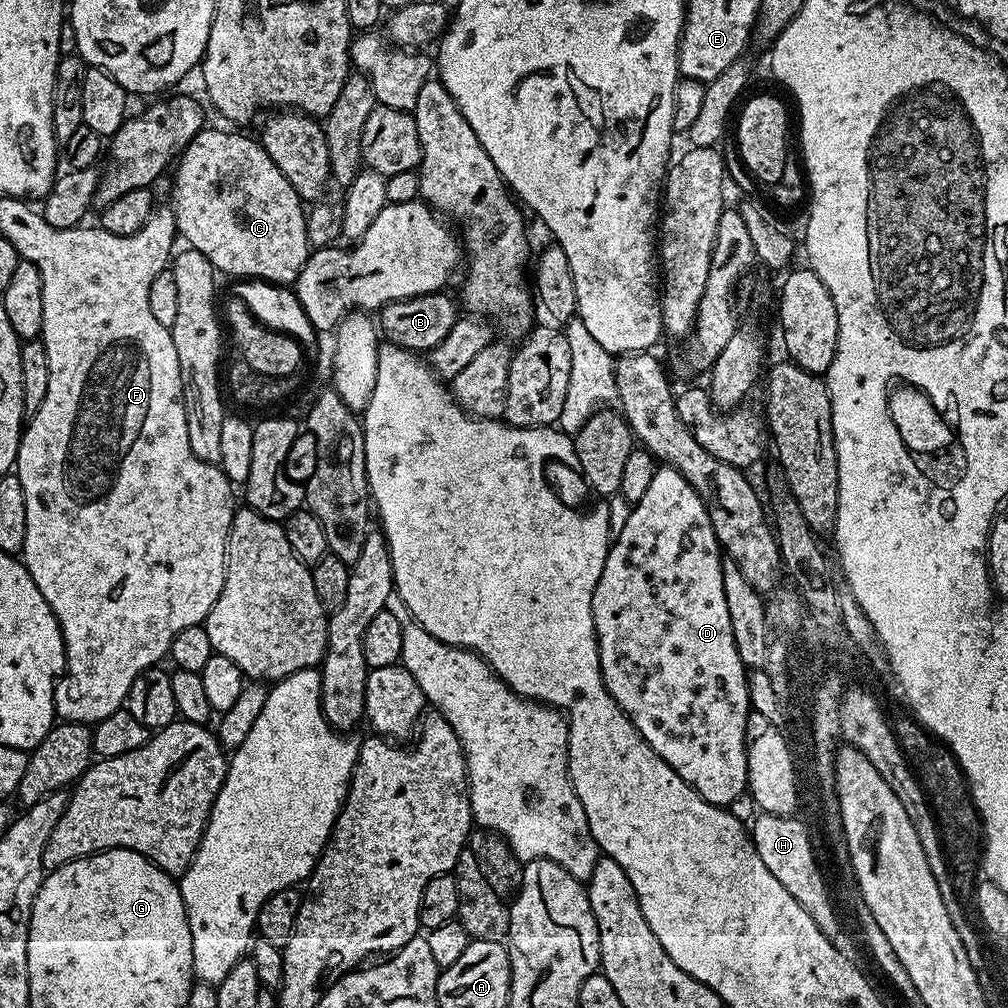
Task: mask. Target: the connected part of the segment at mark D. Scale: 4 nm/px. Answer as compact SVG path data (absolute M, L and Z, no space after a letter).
M671 466L657 467L645 496L631 505L631 512L626 526L622 529L622 534L618 534L616 539L611 541L606 566L602 566L602 578L598 578L598 586L594 590L592 613L602 678L614 702L618 702L618 706L622 706L622 710L632 719L642 738L646 738L646 742L654 750L654 754L663 758L700 797L711 804L732 806L740 795L745 795L748 786L746 724L750 705L748 703L748 672L738 654L738 646L734 642L734 630L730 624L730 610L726 608L726 590L722 584L723 569L722 549L703 498L678 469Z

